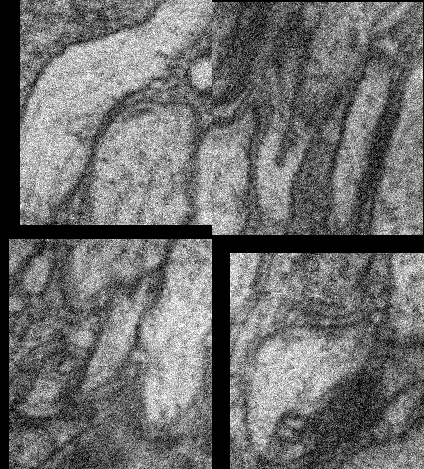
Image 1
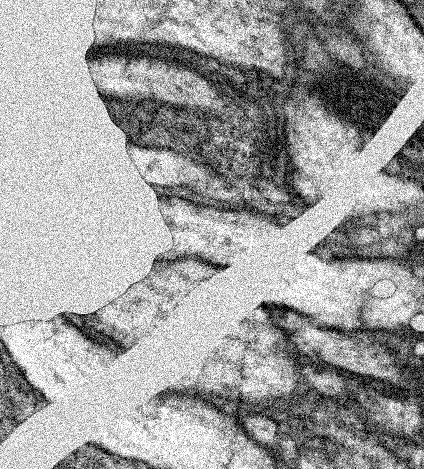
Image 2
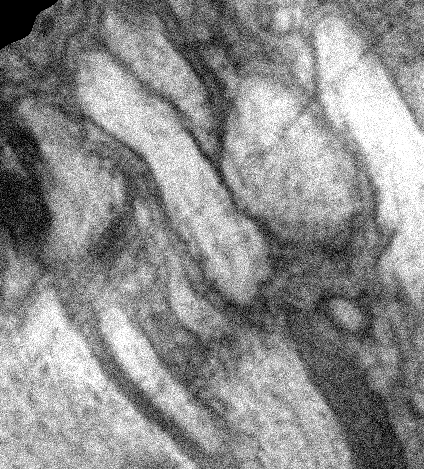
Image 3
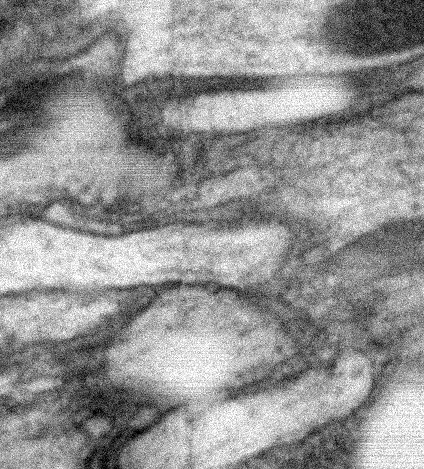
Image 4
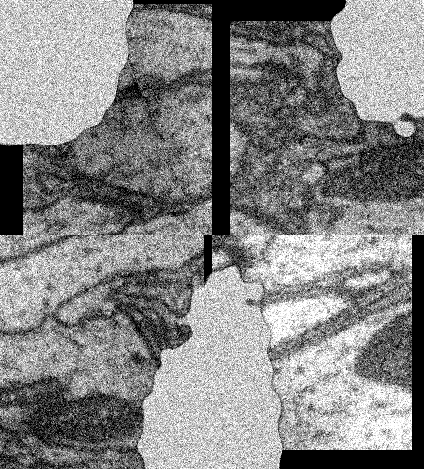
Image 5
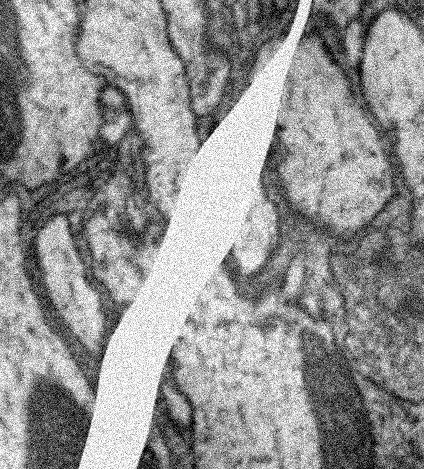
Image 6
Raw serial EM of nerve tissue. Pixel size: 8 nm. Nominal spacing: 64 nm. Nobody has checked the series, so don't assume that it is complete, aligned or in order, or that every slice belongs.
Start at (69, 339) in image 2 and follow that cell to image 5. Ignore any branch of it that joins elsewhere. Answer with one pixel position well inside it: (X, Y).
(156, 47)

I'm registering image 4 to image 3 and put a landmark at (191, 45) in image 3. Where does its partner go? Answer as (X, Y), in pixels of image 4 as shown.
(56, 354)

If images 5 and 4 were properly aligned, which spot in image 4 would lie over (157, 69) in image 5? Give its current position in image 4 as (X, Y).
(213, 414)

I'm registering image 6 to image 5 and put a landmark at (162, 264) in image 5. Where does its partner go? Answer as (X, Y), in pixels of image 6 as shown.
(148, 184)

